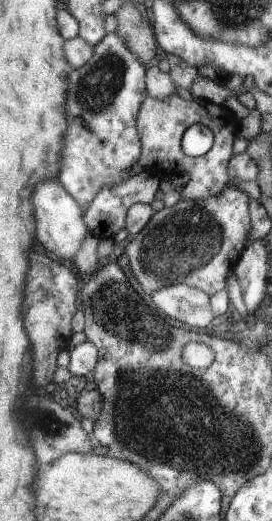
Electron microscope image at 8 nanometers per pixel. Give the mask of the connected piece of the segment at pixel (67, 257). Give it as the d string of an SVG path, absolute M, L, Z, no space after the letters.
M44 180L36 184L36 189L32 193L32 209L34 209L34 217L36 217L36 239L60 262L66 261L70 265L82 239L89 233L79 203L66 193L58 182Z

